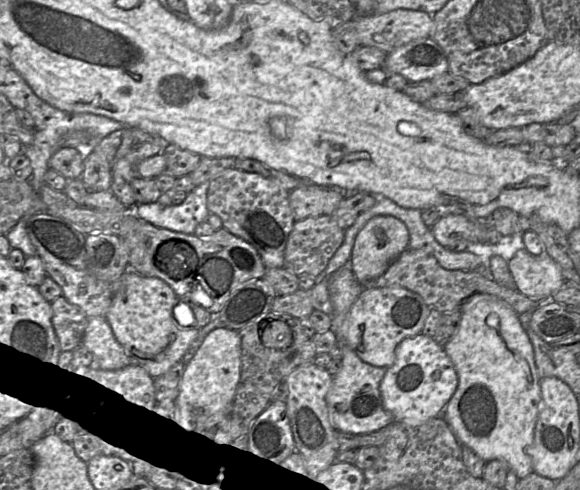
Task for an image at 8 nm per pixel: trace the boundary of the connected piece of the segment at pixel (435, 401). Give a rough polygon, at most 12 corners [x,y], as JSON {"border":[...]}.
{"border":[[432,337],[404,339],[380,383],[394,421],[442,413],[457,372]]}

